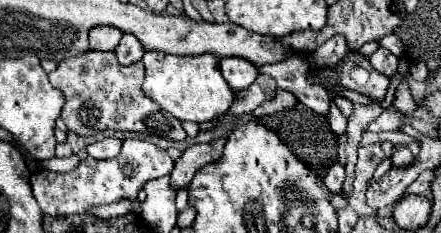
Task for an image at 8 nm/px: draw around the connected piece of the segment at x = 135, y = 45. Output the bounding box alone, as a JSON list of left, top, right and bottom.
[114,34,144,66]

